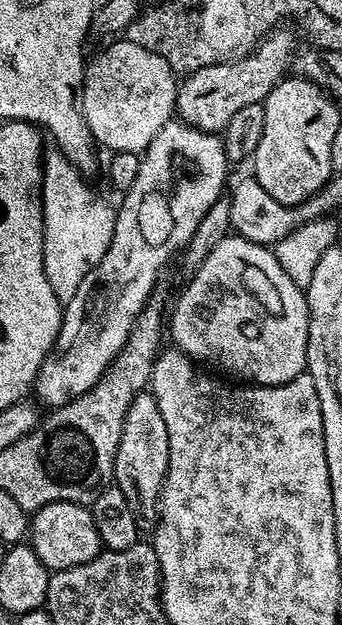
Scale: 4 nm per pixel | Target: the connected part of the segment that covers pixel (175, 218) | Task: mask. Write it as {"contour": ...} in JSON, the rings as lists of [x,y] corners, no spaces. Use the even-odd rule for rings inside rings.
{"contour":[[[171,120],[161,128],[161,131],[154,136],[154,140],[149,144],[148,149],[144,151],[138,168],[138,180],[134,180],[134,184],[130,184],[130,188],[123,191],[121,202],[118,202],[116,212],[116,223],[114,224],[114,236],[110,248],[106,248],[106,256],[102,256],[102,260],[90,271],[82,280],[82,284],[78,284],[78,292],[74,292],[74,296],[69,302],[63,303],[62,309],[64,318],[60,322],[60,331],[56,337],[56,342],[52,346],[52,351],[46,356],[46,360],[42,364],[42,368],[36,377],[34,394],[40,398],[45,398],[49,402],[49,407],[65,406],[67,402],[72,402],[78,396],[82,396],[86,392],[90,392],[90,388],[94,388],[94,384],[98,384],[98,380],[110,368],[110,364],[118,356],[118,352],[122,352],[122,348],[126,344],[126,340],[130,336],[130,328],[134,324],[134,320],[142,312],[142,308],[148,303],[148,298],[153,290],[157,289],[160,273],[164,270],[164,265],[177,254],[187,247],[188,241],[194,236],[194,232],[198,228],[198,223],[206,216],[206,212],[210,212],[212,205],[225,193],[224,181],[228,178],[228,169],[230,163],[228,157],[224,154],[223,141],[216,134],[208,134],[204,130],[199,130],[193,126],[187,126],[185,122],[179,120]]]}

